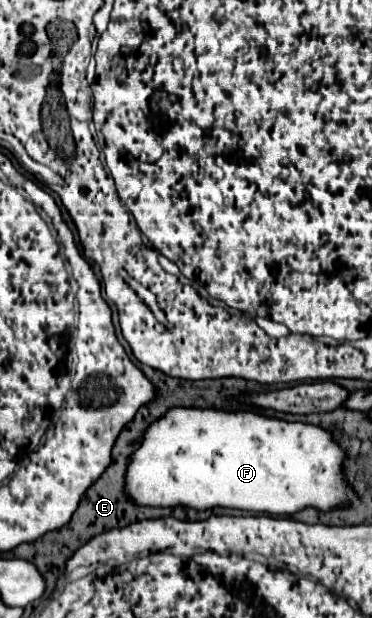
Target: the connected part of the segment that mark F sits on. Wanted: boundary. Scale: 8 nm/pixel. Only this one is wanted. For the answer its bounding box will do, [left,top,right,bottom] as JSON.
[126,408,356,514]

